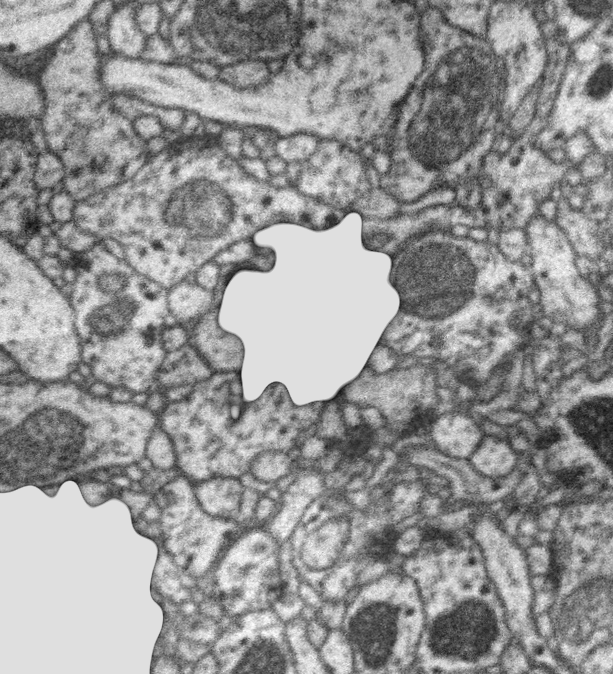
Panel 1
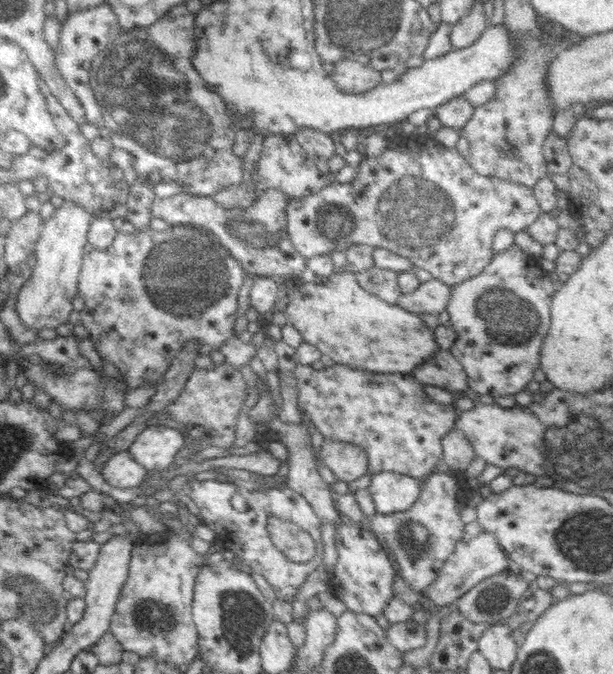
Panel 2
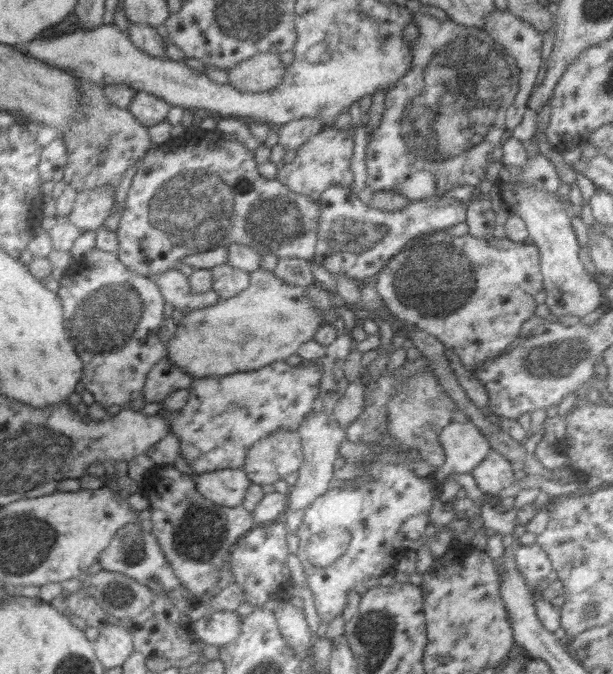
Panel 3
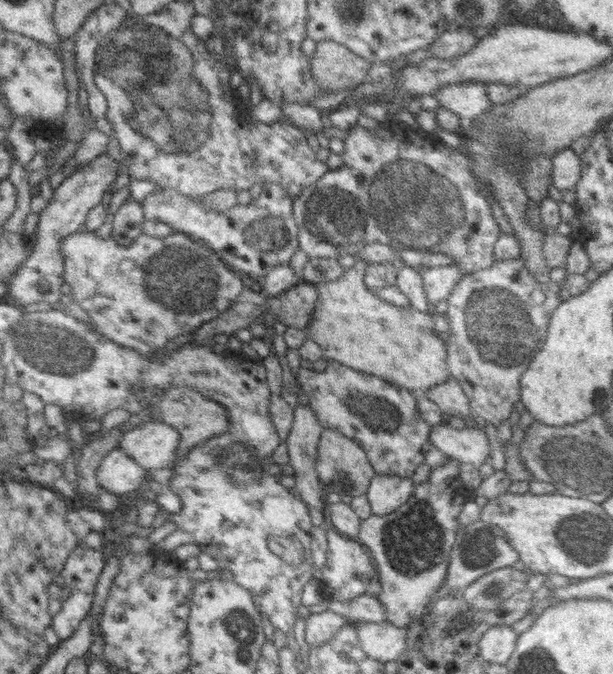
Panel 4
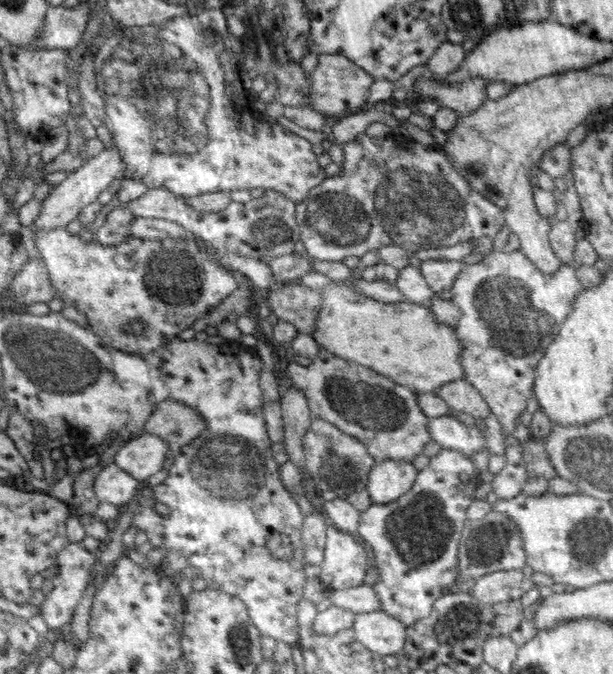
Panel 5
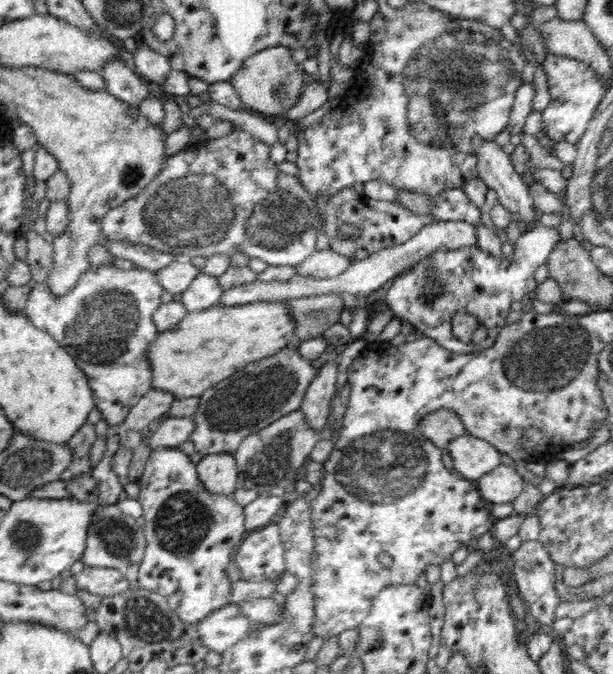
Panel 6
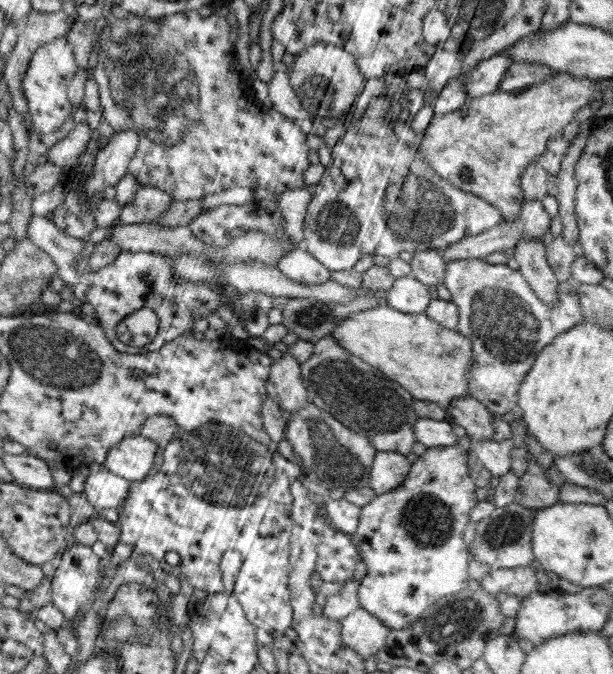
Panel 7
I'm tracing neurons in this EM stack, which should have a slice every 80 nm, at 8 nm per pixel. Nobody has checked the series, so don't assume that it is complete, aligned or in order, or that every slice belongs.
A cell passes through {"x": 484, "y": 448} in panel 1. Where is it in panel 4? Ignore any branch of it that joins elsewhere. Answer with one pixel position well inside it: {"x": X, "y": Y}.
{"x": 118, "y": 474}

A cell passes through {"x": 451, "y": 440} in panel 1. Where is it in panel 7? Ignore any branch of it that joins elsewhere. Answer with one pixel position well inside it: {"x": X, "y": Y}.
{"x": 132, "y": 459}

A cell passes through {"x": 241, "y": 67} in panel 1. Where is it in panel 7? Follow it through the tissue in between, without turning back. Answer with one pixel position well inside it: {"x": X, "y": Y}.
{"x": 326, "y": 78}

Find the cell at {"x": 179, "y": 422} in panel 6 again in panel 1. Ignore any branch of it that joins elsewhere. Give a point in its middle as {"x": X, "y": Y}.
{"x": 38, "y": 433}

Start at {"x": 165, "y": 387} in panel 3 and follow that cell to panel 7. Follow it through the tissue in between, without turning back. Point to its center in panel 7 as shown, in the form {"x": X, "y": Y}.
{"x": 469, "y": 413}

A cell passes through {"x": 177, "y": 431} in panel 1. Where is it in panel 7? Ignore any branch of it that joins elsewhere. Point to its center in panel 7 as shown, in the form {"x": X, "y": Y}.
{"x": 359, "y": 397}

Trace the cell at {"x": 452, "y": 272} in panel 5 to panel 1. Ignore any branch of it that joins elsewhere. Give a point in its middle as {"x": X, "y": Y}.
{"x": 188, "y": 303}

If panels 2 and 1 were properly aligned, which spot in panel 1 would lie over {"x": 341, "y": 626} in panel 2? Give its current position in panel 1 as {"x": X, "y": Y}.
{"x": 277, "y": 626}

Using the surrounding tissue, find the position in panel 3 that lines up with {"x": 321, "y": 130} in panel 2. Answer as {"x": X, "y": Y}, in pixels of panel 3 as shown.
{"x": 288, "y": 126}

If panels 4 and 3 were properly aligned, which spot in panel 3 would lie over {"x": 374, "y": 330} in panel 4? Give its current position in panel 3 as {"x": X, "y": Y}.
{"x": 239, "y": 329}

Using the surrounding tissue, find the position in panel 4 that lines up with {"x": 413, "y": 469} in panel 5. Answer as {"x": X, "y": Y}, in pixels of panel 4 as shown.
{"x": 411, "y": 478}

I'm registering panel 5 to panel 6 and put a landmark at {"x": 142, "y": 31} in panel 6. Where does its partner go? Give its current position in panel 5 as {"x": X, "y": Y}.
{"x": 452, "y": 34}

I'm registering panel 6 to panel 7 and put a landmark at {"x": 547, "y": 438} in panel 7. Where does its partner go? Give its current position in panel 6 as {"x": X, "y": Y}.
{"x": 70, "y": 438}

